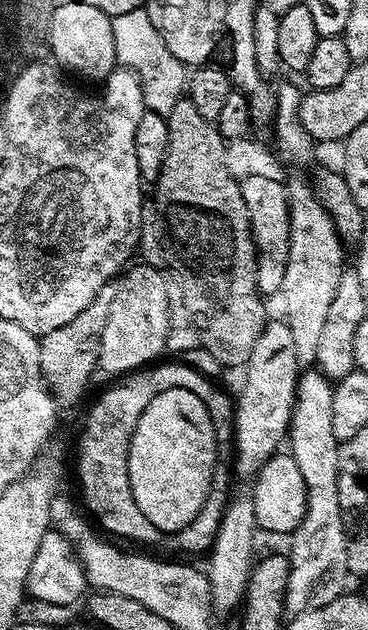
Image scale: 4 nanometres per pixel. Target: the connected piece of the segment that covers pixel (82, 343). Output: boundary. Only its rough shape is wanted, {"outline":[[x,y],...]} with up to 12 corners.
{"outline":[[117,283],[39,337],[56,404],[73,407],[96,375]]}

